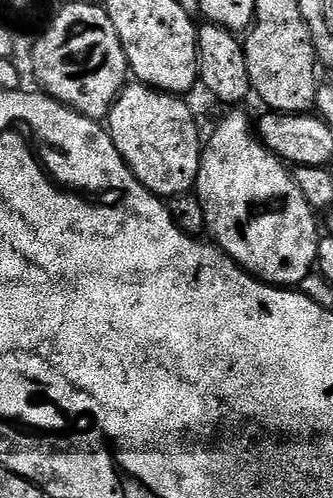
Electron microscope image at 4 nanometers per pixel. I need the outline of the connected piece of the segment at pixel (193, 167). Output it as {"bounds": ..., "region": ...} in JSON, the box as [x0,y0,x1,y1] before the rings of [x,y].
{"bounds":[106,83,202,199],"region":[[[128,83],[116,96],[116,102],[106,118],[106,128],[112,137],[114,147],[118,147],[118,155],[122,155],[138,183],[142,183],[142,187],[146,187],[155,197],[161,199],[193,192],[198,179],[202,137],[200,141],[200,129],[192,118],[191,107],[184,101],[187,100],[175,93],[161,93],[160,90],[152,89],[148,85]]]}

